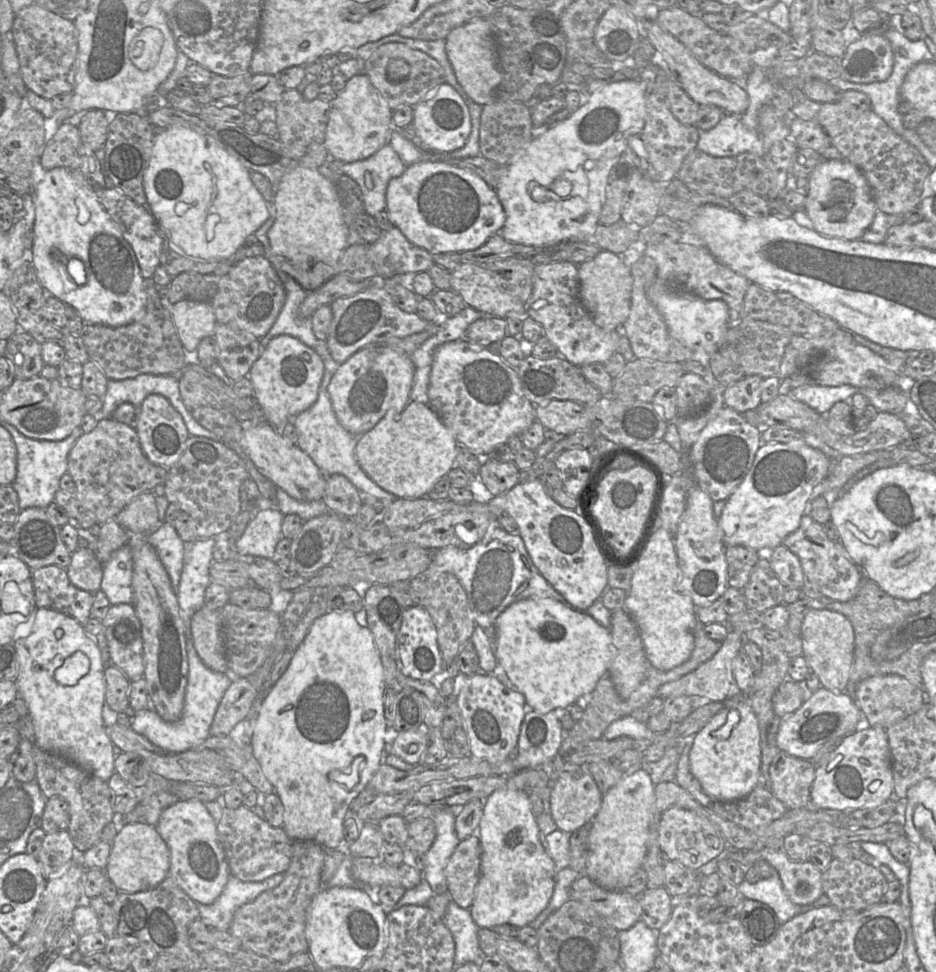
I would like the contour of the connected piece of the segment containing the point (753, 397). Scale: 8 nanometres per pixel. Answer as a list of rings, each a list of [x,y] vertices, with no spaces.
[[[753,375],[727,386],[723,394],[725,406],[740,414],[749,410],[757,410],[762,403],[763,380],[761,376]]]

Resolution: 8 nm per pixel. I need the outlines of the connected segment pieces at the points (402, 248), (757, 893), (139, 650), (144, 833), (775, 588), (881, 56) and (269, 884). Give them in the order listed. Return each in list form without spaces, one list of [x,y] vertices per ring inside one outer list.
[[[397,227],[382,231],[380,237],[368,245],[369,258],[380,278],[391,278],[402,273],[427,272],[434,264],[432,255],[407,240]]]
[[[777,871],[771,877],[761,879],[755,884],[744,880],[737,888],[740,897],[768,905],[776,913],[781,925],[813,908],[832,905],[829,897],[825,894],[812,905],[800,906],[794,904],[785,892]]]
[[[132,604],[110,605],[105,617],[101,620],[105,629],[110,663],[118,667],[131,682],[144,676],[143,640],[141,623]]]
[[[144,823],[124,824],[114,839],[105,874],[119,893],[136,893],[159,885],[168,877],[169,866],[169,849],[154,826]]]
[[[759,558],[742,592],[747,608],[763,613],[783,603],[784,588],[785,586],[773,571],[770,561]]]
[[[862,35],[846,45],[839,59],[841,79],[853,83],[885,81],[893,70],[894,55],[883,35]]]
[[[284,873],[273,875],[261,882],[243,882],[230,875],[223,891],[212,904],[196,904],[199,920],[209,928],[229,931],[239,907],[252,902],[261,893],[275,888],[283,879]]]

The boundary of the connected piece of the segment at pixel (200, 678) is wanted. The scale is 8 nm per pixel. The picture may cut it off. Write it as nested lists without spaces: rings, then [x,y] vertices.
[[[191,618],[189,619],[189,629],[185,629],[189,670],[184,706],[180,719],[175,722],[164,721],[149,702],[147,709],[135,713],[135,720],[131,725],[135,733],[145,737],[153,745],[172,753],[182,753],[193,749],[210,736],[210,726],[224,693],[232,683],[233,677],[225,673],[214,672],[202,662],[193,644],[190,623]]]

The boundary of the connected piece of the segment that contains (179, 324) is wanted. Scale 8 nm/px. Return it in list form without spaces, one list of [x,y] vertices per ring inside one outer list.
[[[182,299],[170,306],[170,314],[187,353],[195,354],[202,338],[213,338],[216,318],[210,301]]]

